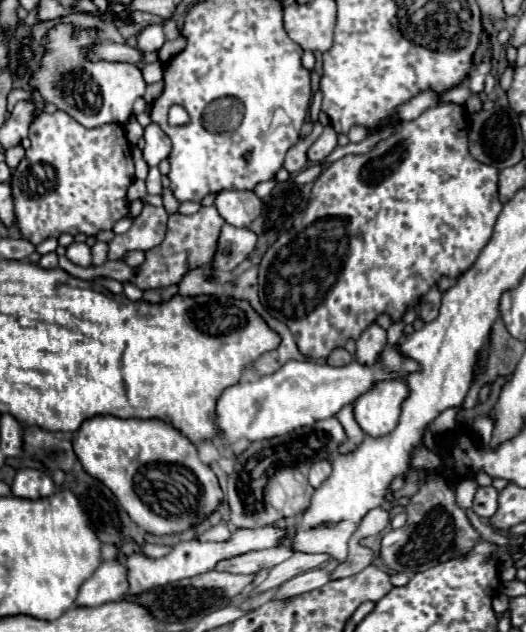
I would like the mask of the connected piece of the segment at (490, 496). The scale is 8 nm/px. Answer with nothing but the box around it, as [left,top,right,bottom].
[473,486,497,518]

